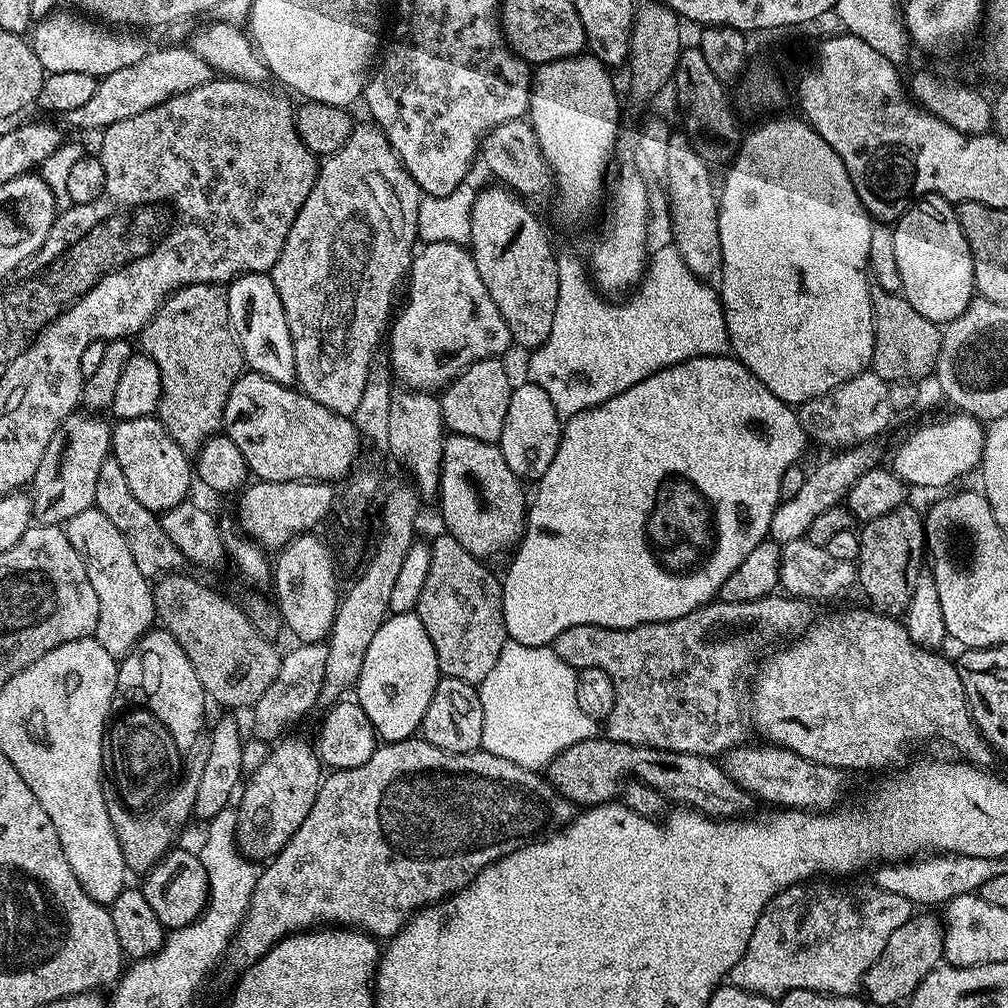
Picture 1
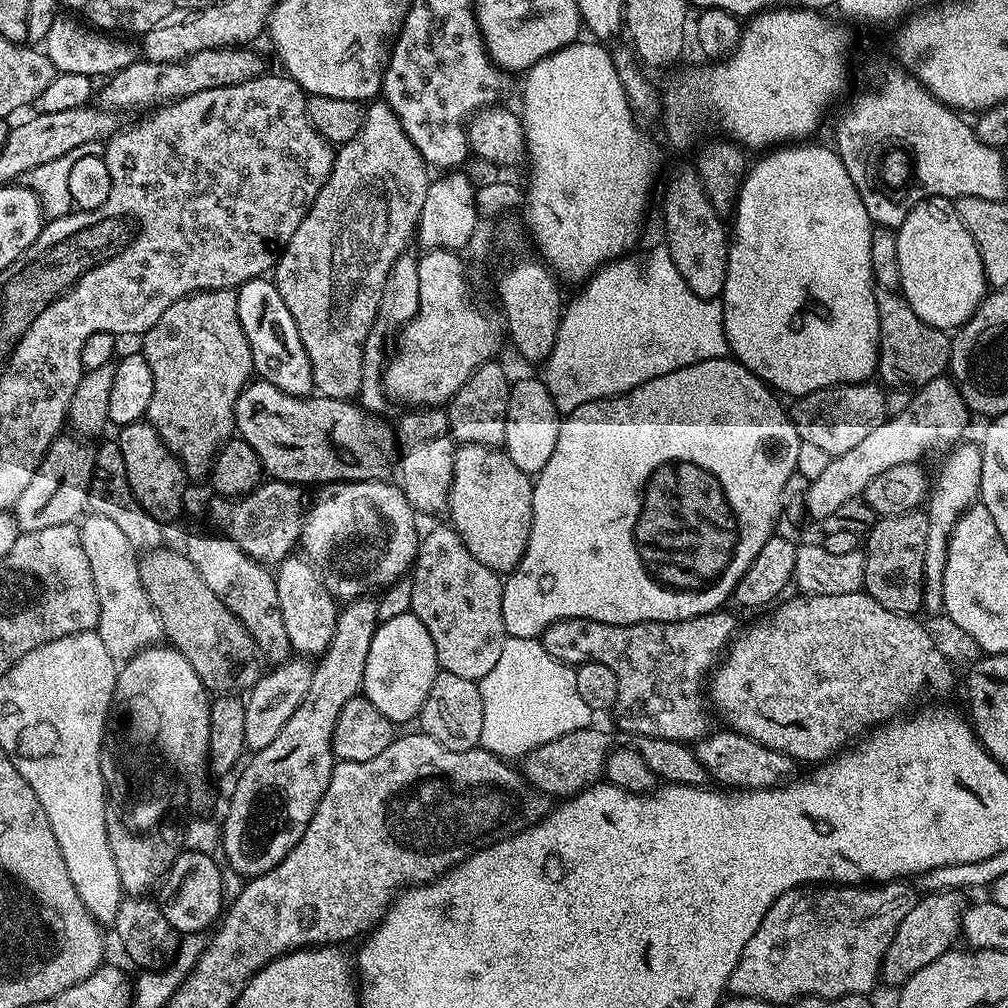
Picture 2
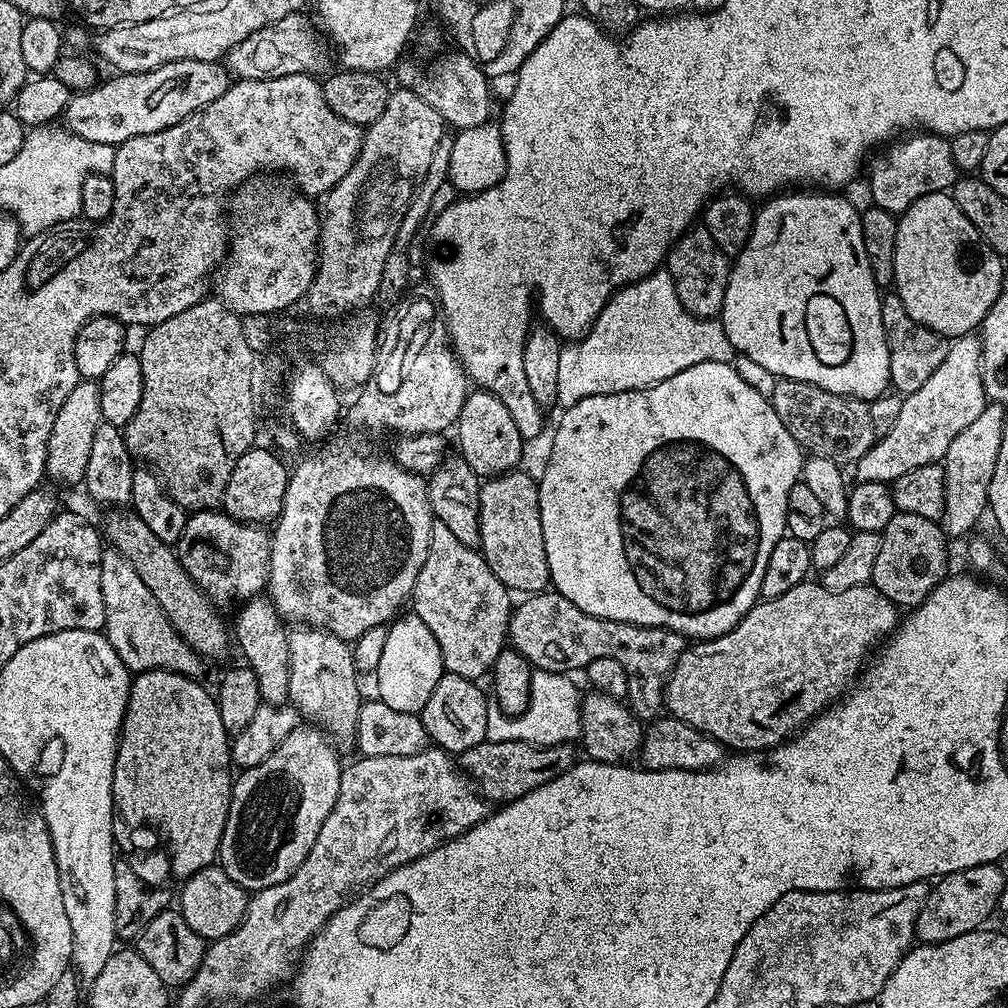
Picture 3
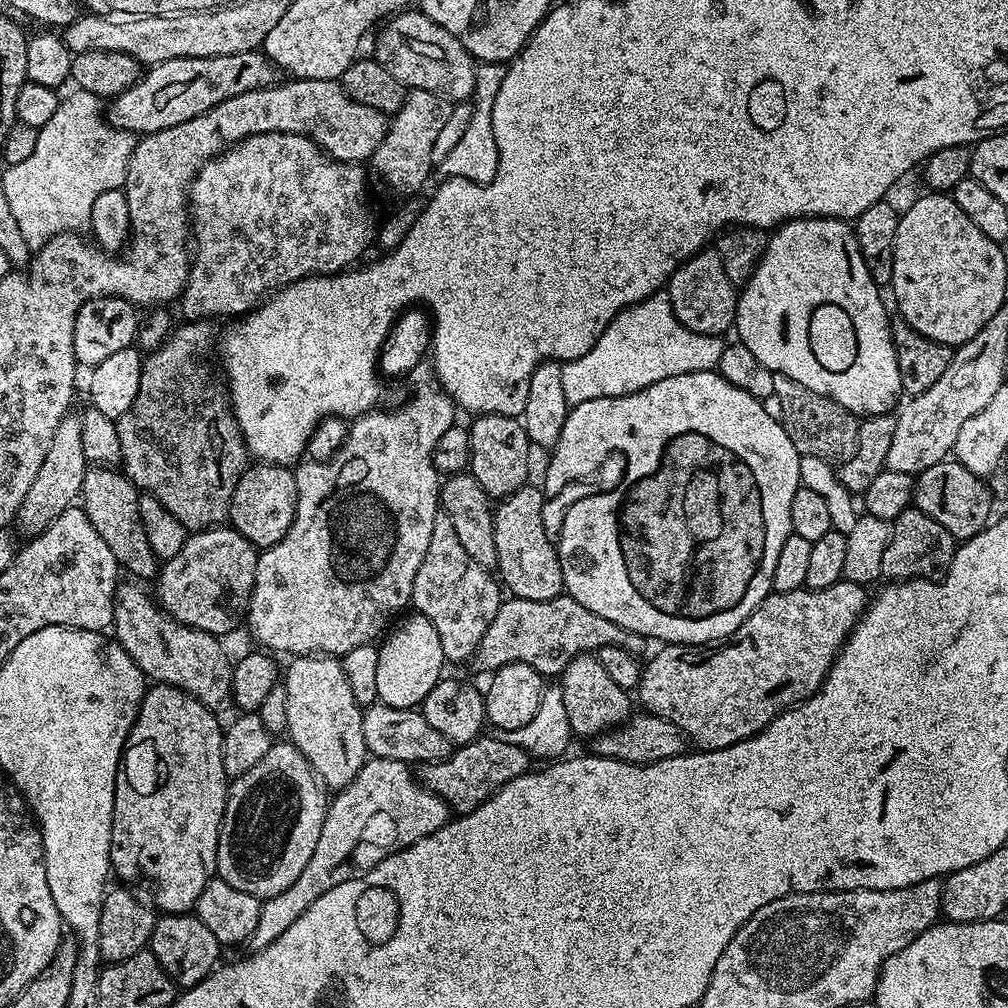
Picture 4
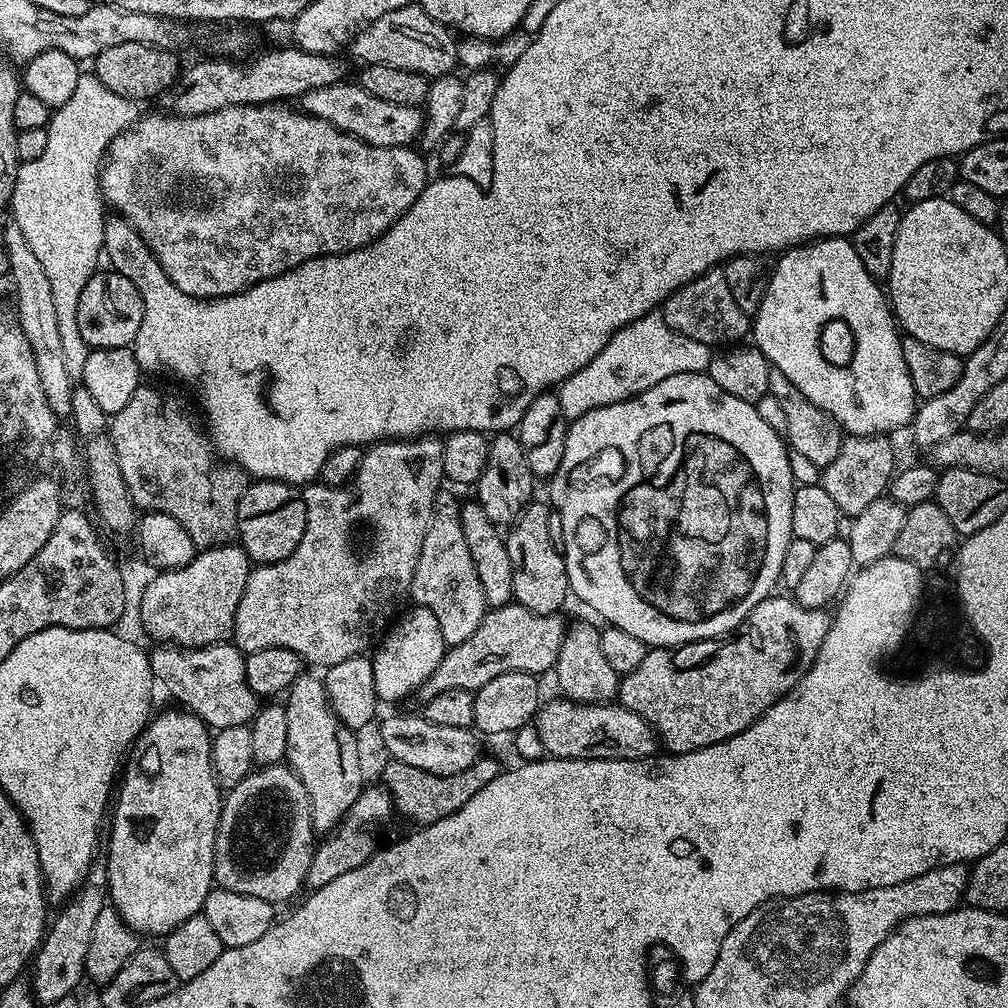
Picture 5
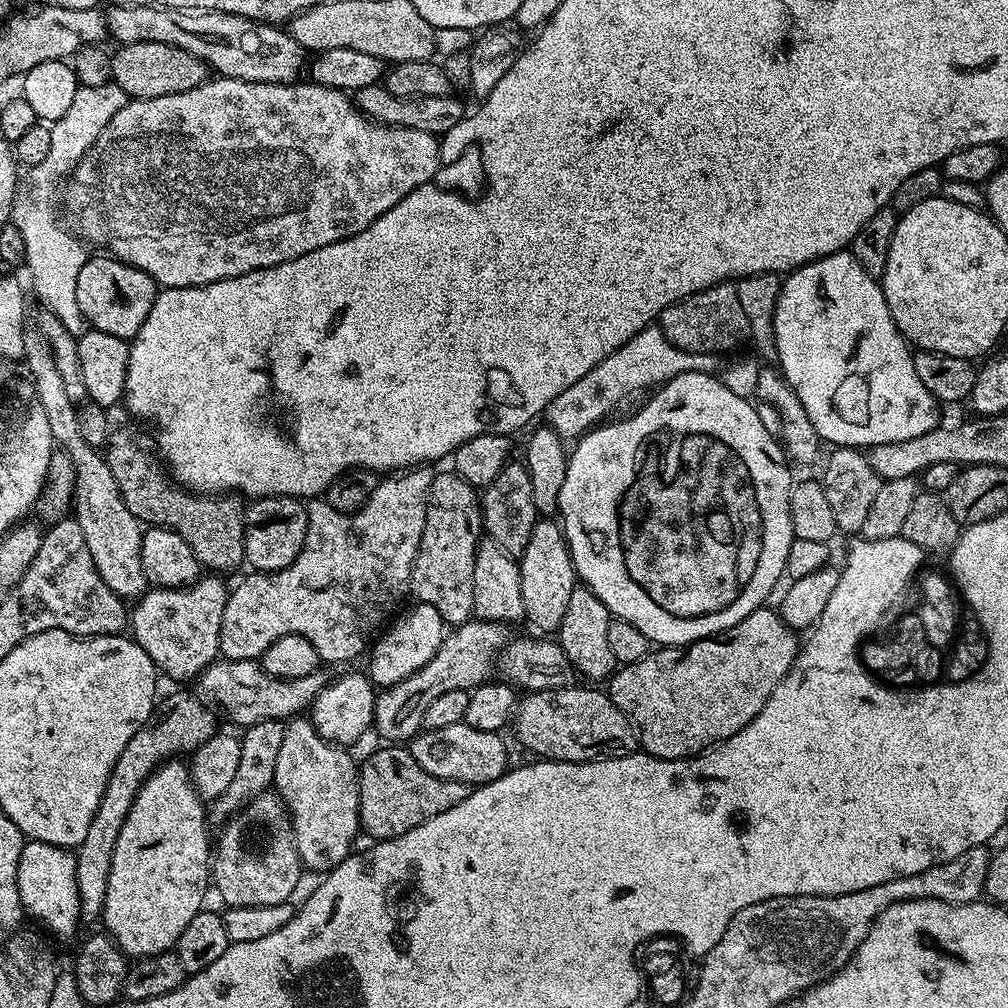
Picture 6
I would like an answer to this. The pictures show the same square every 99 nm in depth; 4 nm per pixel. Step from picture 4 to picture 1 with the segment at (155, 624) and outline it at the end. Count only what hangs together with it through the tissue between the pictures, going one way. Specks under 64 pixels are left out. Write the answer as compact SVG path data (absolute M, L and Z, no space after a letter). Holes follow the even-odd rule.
M95 506L82 510L82 514L74 514L74 518L68 520L66 531L74 550L82 553L86 578L90 578L94 594L98 594L98 626L94 638L106 654L123 658L157 619L153 585L149 577L138 570L134 554L130 554L130 546L126 538L122 538L122 530Z

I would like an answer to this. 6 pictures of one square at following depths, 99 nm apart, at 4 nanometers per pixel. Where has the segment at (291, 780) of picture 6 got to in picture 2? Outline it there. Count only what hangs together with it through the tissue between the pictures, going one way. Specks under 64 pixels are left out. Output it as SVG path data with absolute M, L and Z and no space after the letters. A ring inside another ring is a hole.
M294 554L289 555L288 559L282 561L274 572L276 585L278 586L278 602L282 606L282 618L286 622L286 634L290 634L293 653L304 654L300 652L317 652L317 654L323 654L327 651L333 634L336 633L338 604L331 594L324 589L321 577L317 573L315 576L307 568L309 565L303 559L300 559L300 561L295 556Z

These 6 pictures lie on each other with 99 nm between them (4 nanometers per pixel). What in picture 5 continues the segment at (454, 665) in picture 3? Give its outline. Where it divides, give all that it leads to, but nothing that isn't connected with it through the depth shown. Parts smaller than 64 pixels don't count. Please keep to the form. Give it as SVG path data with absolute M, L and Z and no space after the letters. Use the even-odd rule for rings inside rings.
M442 490L436 495L432 507L430 526L426 538L422 538L422 554L418 554L418 566L414 570L410 596L419 607L430 610L442 626L445 645L466 642L484 620L488 603L482 594L482 582L478 582L478 570L474 558L470 558L470 546L466 546L466 534L462 530L461 501Z

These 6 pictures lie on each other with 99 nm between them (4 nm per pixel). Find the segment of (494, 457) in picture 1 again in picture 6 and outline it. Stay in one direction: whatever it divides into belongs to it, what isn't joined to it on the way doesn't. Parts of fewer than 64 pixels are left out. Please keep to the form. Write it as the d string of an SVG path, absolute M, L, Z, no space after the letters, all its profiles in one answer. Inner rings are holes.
M552 518L537 519L530 542L526 542L526 550L520 553L518 563L527 623L541 628L544 631L541 633L555 633L562 622L562 614L566 614L570 594L578 587L576 568L572 564L568 541L564 539L563 527Z

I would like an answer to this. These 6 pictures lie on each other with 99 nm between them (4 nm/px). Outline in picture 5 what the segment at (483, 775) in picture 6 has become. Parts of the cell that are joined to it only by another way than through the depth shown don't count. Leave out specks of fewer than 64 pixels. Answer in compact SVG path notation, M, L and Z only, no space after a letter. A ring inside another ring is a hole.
M423 714L416 716L388 716L380 724L380 740L393 760L406 762L406 766L418 766L435 776L453 776L465 772L482 755L477 733L472 728L438 726Z

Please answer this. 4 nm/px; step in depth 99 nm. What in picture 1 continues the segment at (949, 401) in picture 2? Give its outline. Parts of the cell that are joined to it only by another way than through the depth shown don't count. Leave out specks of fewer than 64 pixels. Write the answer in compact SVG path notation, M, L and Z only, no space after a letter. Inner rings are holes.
M853 446L839 454L832 454L829 460L822 461L813 472L809 471L798 494L789 500L781 499L774 510L774 518L770 518L769 537L781 546L807 537L814 518L818 518L822 510L830 510L830 506L841 503L847 497L850 486L854 486L854 482L858 482L858 478L862 478L862 474L873 467L874 460L866 449L864 446Z

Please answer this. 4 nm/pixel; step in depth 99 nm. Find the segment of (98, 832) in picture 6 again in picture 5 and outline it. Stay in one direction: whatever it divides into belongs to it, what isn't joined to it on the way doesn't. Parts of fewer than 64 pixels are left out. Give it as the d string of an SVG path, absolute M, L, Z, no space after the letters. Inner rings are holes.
M102 860L95 861L84 883L73 893L69 902L63 905L65 908L60 916L57 919L55 917L47 927L45 938L32 964L35 972L30 977L33 996L39 1005L47 1006L73 995L78 984L85 979L87 947L90 946L95 920L106 907L107 884L107 863Z

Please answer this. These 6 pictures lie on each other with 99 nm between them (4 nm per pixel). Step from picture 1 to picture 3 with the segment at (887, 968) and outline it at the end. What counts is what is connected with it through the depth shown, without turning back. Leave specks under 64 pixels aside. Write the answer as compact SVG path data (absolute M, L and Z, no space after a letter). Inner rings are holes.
M999 863L970 866L966 870L939 877L931 885L926 902L918 914L915 939L920 944L937 944L987 925L984 923L992 911L997 911L1002 888L1006 883L1006 877L1000 867Z

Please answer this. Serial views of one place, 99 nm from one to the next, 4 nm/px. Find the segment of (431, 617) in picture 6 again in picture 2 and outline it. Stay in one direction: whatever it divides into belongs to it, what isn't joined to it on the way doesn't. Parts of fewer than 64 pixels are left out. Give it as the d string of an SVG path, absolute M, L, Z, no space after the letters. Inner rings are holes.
M409 610L383 623L372 636L362 692L370 702L374 702L374 706L378 706L378 710L382 710L387 720L403 726L407 720L415 721L419 717L430 694L430 686L434 686L437 671L430 630L426 630L426 626L422 626L422 622Z

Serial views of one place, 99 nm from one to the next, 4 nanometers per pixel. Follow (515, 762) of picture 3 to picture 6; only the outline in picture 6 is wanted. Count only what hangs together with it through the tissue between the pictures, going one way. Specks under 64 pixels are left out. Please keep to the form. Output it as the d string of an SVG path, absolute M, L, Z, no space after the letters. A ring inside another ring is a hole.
M380 747L384 748L370 753L365 758L364 764L362 760L358 768L360 777L360 826L365 833L368 831L373 836L371 838L373 841L379 842L398 838L402 834L406 834L406 830L414 830L414 826L422 826L422 822L434 818L434 814L442 814L442 810L450 810L450 806L458 806L458 802L467 798L470 791L469 785L446 778L438 778L434 774L422 770L422 766L418 766L418 762L414 762L412 753L407 747Z

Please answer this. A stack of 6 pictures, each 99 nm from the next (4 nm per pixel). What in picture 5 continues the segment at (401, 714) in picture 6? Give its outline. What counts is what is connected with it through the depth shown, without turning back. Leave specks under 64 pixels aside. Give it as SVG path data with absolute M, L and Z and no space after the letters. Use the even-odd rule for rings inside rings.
M515 602L500 608L489 608L478 630L474 630L466 642L453 644L445 651L442 662L438 662L438 670L434 670L434 674L430 674L430 678L426 678L420 687L419 699L427 702L434 698L434 694L442 694L442 690L474 693L492 678L510 671L551 673L556 666L558 650L562 650L566 631L562 617L554 612L545 616L534 614L534 610L526 610L526 606Z

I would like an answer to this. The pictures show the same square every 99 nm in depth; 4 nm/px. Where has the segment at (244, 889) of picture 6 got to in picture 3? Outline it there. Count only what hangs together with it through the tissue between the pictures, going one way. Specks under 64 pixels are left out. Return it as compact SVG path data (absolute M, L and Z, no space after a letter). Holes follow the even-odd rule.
M297 726L282 738L278 750L274 750L266 762L245 768L235 777L230 810L220 839L218 864L238 887L254 893L266 886L278 886L278 882L286 882L286 878L302 866L306 854L310 854L310 846L314 846L314 838L318 838L318 830L322 830L322 822L326 822L326 814L334 810L334 802L338 798L342 763L335 750L321 729Z

